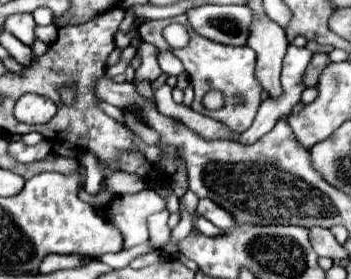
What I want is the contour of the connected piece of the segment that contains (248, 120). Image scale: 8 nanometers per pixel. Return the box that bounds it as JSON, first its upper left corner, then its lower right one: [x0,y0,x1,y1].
[173,29,261,133]

